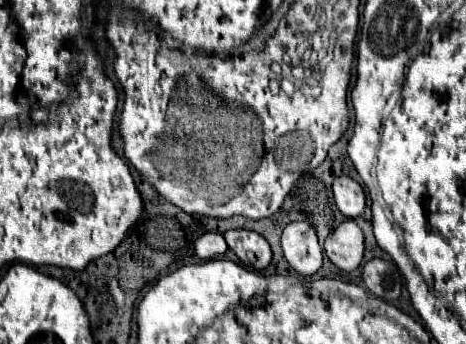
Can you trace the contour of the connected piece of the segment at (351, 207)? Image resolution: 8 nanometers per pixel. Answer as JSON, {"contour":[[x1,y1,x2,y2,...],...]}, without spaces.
{"contour":[[340,176,334,180,334,200,338,210,348,216,348,218,356,218,364,212,366,208,366,194,362,190,362,186,352,180,350,176]]}

